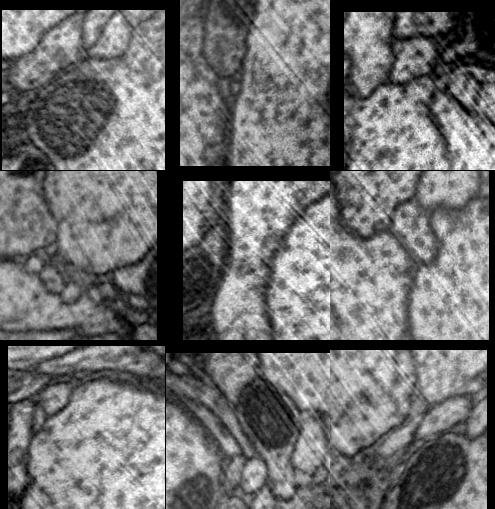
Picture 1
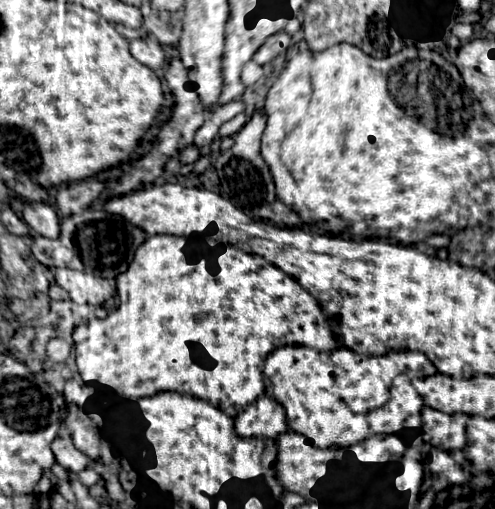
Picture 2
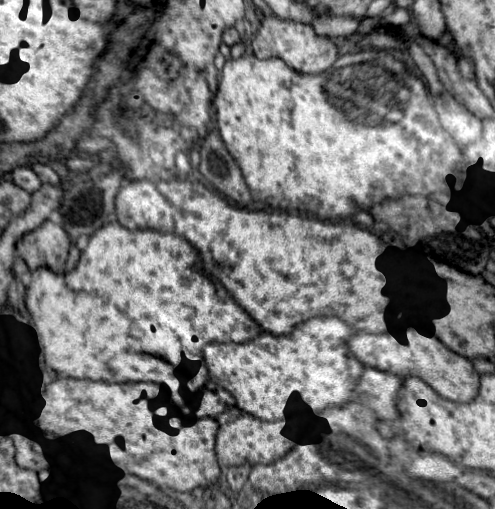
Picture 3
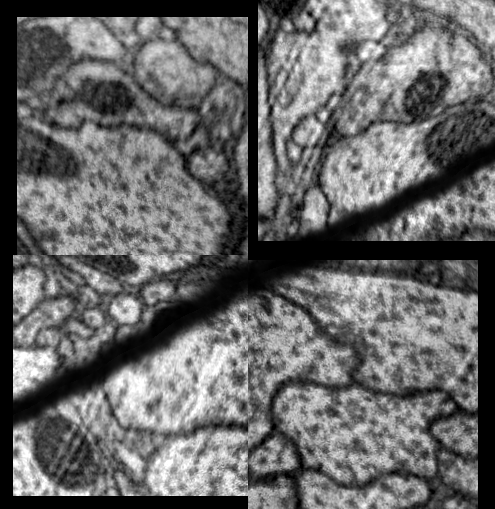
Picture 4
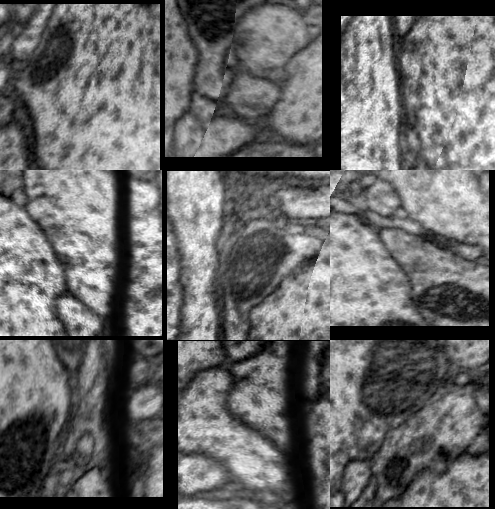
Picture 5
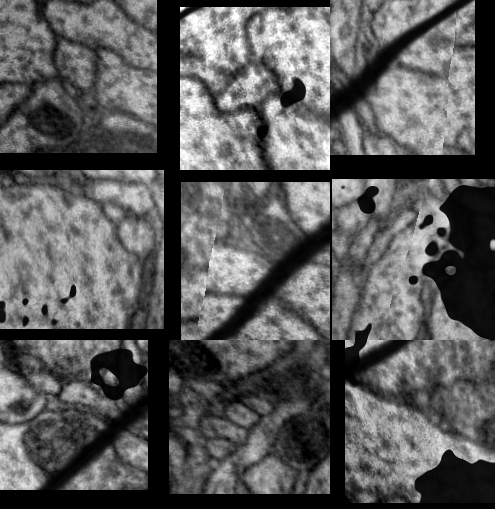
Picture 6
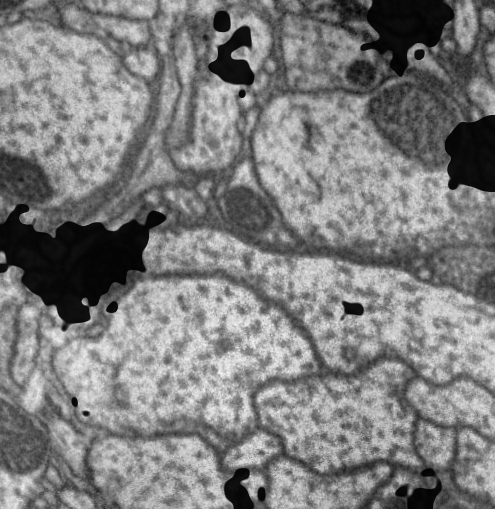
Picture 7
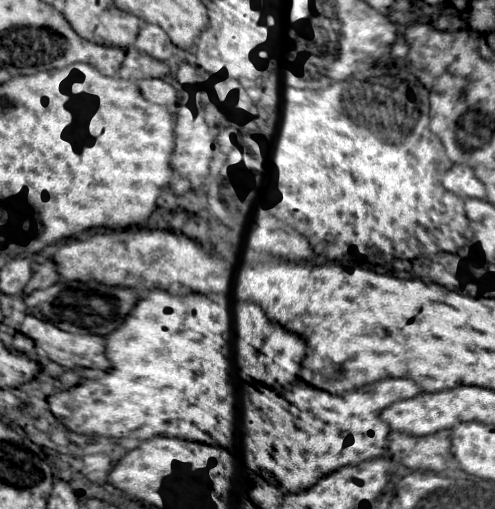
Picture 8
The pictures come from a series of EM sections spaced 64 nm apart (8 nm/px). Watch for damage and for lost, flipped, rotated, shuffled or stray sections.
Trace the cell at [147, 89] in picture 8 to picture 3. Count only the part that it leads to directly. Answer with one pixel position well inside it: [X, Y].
[100, 7]

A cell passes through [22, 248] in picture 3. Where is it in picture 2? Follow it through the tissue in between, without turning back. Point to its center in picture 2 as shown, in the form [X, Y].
[82, 288]

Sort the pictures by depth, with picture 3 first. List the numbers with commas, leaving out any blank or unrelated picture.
3, 6, 7, 1, 2, 4, 5, 8

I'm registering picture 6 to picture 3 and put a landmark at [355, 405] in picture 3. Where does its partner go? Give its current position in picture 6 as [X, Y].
[52, 73]

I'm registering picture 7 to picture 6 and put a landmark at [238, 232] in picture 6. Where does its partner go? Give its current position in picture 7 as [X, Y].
[211, 213]

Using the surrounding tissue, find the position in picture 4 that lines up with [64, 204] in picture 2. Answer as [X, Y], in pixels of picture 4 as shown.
[150, 294]

